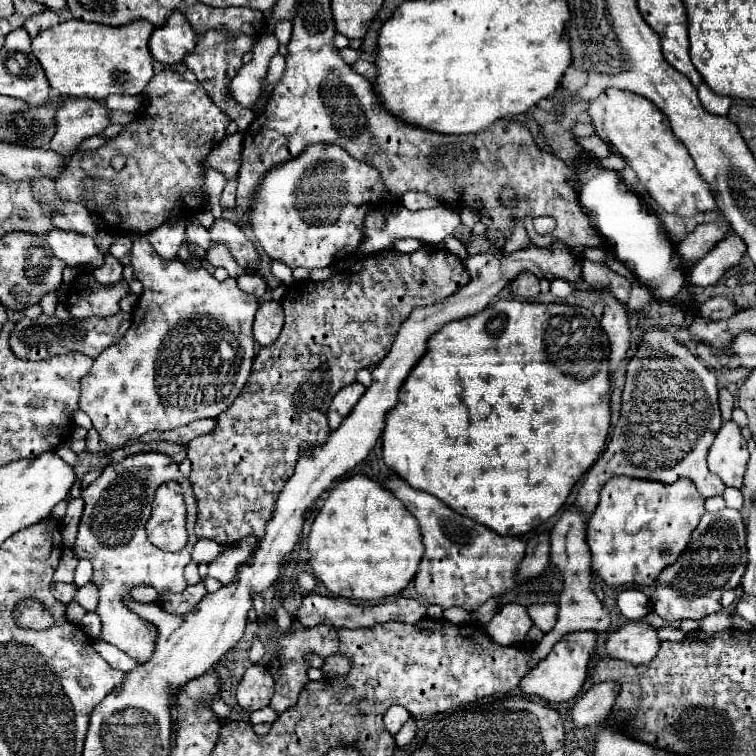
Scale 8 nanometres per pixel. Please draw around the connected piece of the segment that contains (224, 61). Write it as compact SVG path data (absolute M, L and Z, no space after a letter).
M208 31L206 35L202 35L198 39L198 49L184 59L186 69L190 69L196 75L196 79L200 81L200 85L204 87L208 97L222 109L222 113L226 113L232 121L238 123L240 131L248 129L248 125L254 119L254 113L252 113L252 109L240 107L240 103L236 103L232 99L230 81L236 77L236 73L244 65L242 63L242 55L252 51L252 47L254 47L254 39L252 37L244 37L244 35L242 37L228 37L226 33L220 33L220 31Z

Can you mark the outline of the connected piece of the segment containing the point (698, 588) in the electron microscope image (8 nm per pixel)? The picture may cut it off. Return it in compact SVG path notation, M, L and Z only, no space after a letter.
M726 507L718 513L706 513L692 533L690 545L700 547L688 547L672 567L664 569L652 593L652 609L666 621L700 621L706 615L720 611L722 593L740 585L740 579L748 565L746 527L742 521L742 513L736 509Z

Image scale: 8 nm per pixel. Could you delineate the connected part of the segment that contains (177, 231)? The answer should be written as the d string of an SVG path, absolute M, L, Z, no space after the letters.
M164 223L158 229L154 229L152 233L146 235L150 245L154 247L154 251L162 257L162 259L176 259L176 253L182 245L182 241L186 239L186 227L180 223Z

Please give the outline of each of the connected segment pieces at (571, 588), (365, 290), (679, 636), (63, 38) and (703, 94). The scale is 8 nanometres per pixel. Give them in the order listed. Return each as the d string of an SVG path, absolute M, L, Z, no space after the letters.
M570 505L562 517L558 519L558 523L554 525L554 529L550 531L550 559L552 565L562 573L564 577L564 589L560 593L558 599L558 623L556 627L544 635L542 643L536 645L536 649L532 651L532 667L538 665L538 661L542 661L548 651L552 649L552 645L572 633L572 631L596 631L596 633L606 633L610 629L610 613L608 609L598 601L598 597L594 595L594 591L590 589L590 581L592 581L592 571L590 571L590 549L586 543L586 523L582 519L582 513Z
M422 245L408 255L394 249L368 255L344 273L336 273L322 283L296 281L290 285L282 299L286 323L280 337L276 343L260 349L246 389L236 397L232 407L218 417L216 427L188 443L188 459L192 461L188 479L198 497L198 539L236 545L248 535L264 537L264 525L272 519L276 497L294 473L300 445L324 445L324 441L328 441L326 409L334 395L354 383L360 369L368 369L374 361L382 361L388 355L398 327L408 319L414 307L438 303L454 295L468 281L470 275L456 255L438 245Z
M666 625L666 627L660 627L660 629L658 629L658 637L660 637L662 641L682 641L686 635L684 635L680 629L676 629L676 627L672 627L672 625Z
M70 19L70 21L58 23L56 27L42 31L38 37L34 37L32 51L34 51L34 57L40 61L54 93L64 95L64 97L88 97L88 99L104 101L112 93L138 95L146 89L148 81L154 77L154 59L148 51L148 39L150 39L152 31L154 31L154 25L144 19L140 19L136 23L128 23L124 27L108 27L108 25Z
M702 83L698 87L698 99L700 99L702 107L712 115L726 115L730 109L730 97L720 97L720 95L712 93L706 83Z

